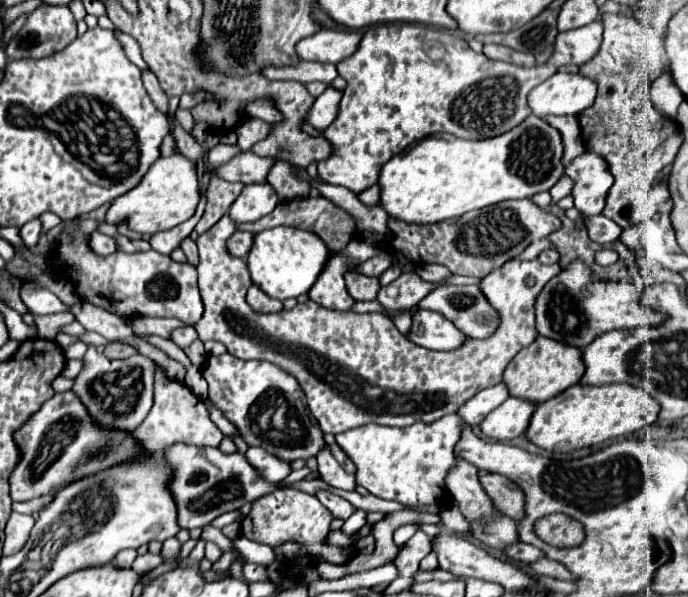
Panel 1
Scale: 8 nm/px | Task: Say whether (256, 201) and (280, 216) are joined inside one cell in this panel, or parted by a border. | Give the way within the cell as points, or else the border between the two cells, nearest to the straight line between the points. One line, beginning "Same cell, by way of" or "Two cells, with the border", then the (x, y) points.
Two cells, with the border (237, 227), (240, 224), (255, 222), (263, 218), (274, 210), (279, 201)

